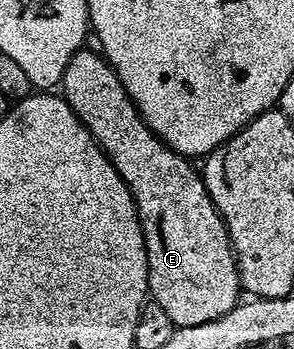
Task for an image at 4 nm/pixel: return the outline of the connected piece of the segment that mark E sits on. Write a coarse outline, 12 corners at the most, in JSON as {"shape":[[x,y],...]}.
{"shape":[[97,50],[60,94],[134,198],[149,298],[175,328],[240,301],[197,166]]}

